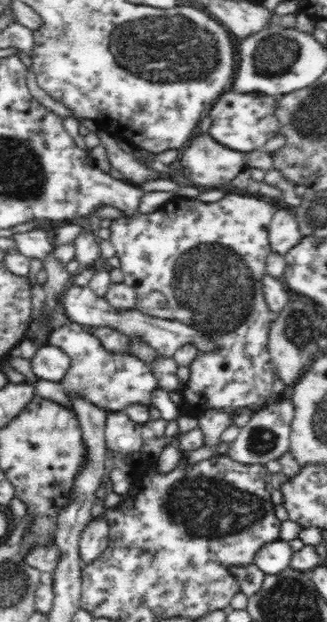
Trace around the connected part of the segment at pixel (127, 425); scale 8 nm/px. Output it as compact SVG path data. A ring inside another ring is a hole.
M122 410L118 412L108 412L105 423L105 442L107 443L107 447L112 451L119 452L122 456L128 453L134 453L134 451L140 452L143 440L140 434L142 427L143 424L132 421Z

